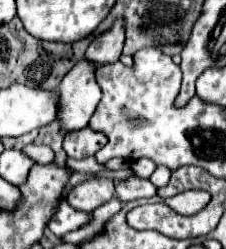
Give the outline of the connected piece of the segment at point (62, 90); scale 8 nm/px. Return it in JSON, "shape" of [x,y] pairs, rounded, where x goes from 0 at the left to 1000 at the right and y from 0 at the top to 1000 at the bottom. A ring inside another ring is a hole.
{"shape":[[[358,241],[270,321],[252,369],[252,490],[270,498],[270,530],[376,514],[403,458],[420,450],[447,394],[447,353],[412,313],[412,281],[420,265],[403,249]]]}

